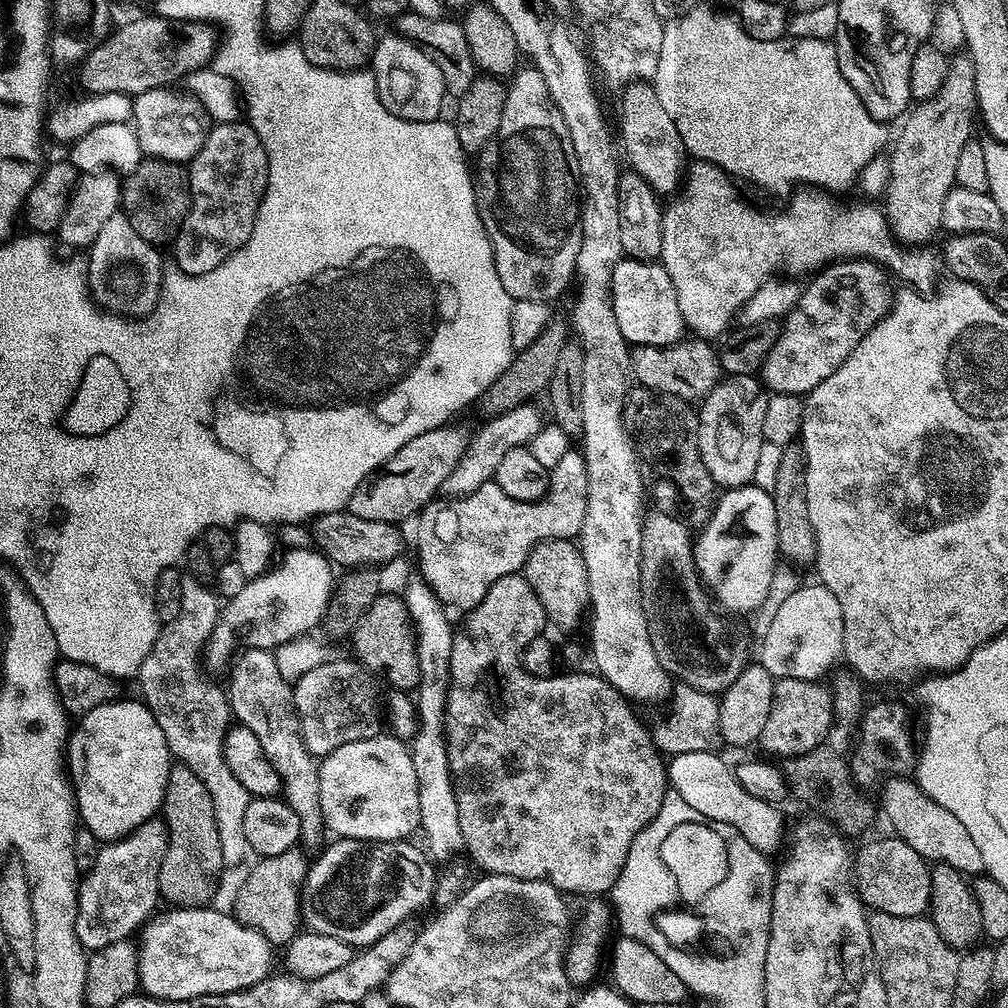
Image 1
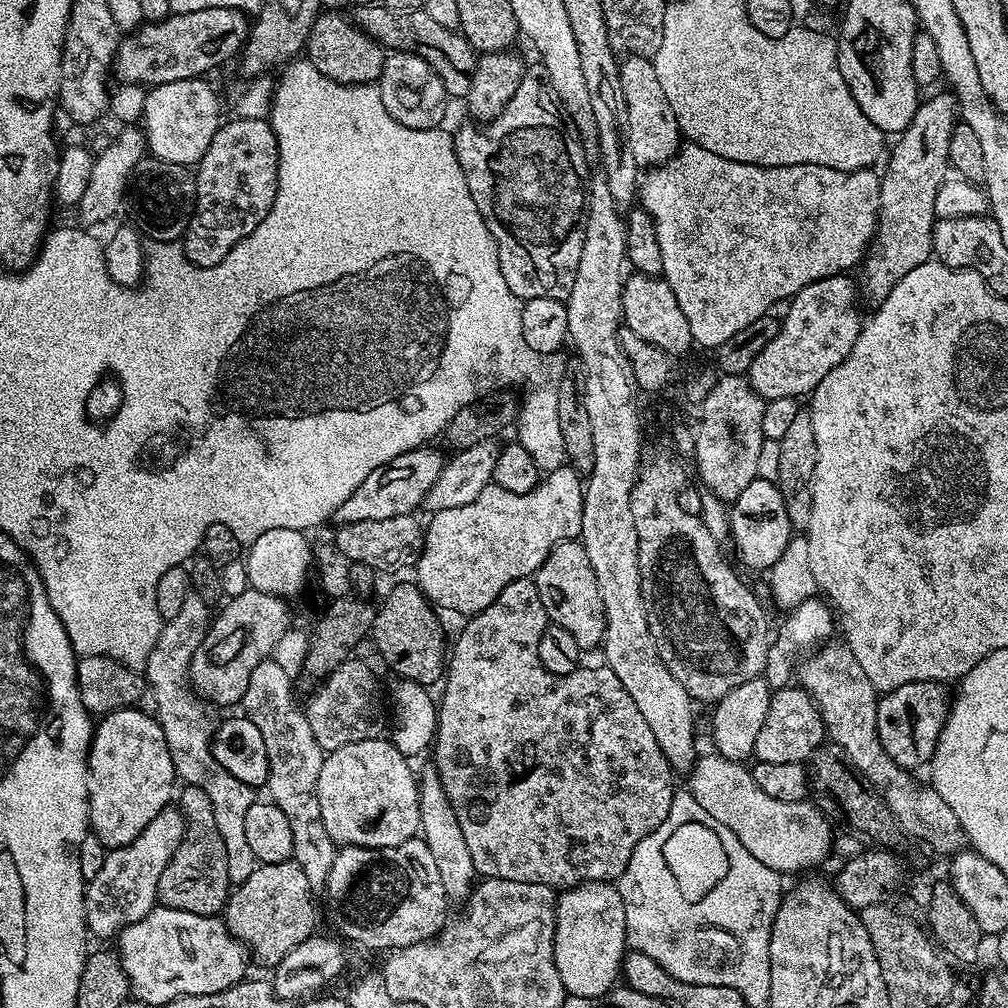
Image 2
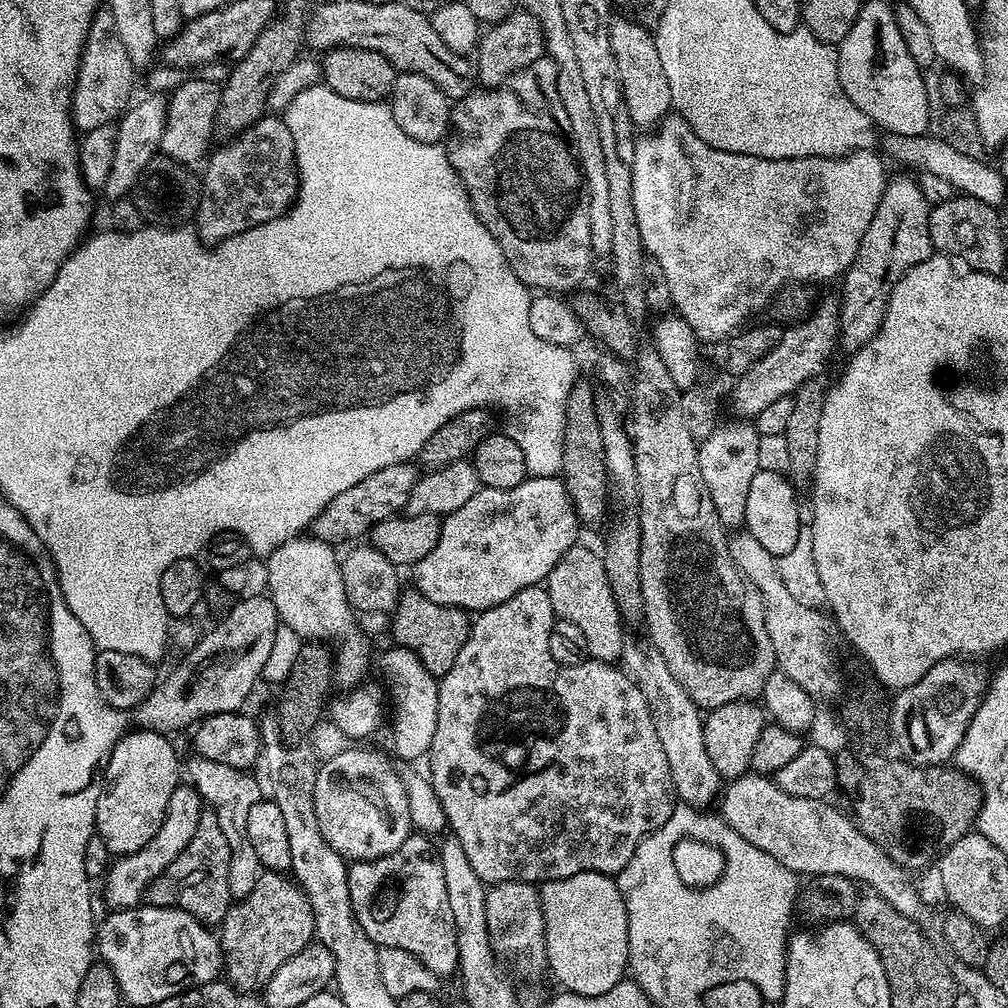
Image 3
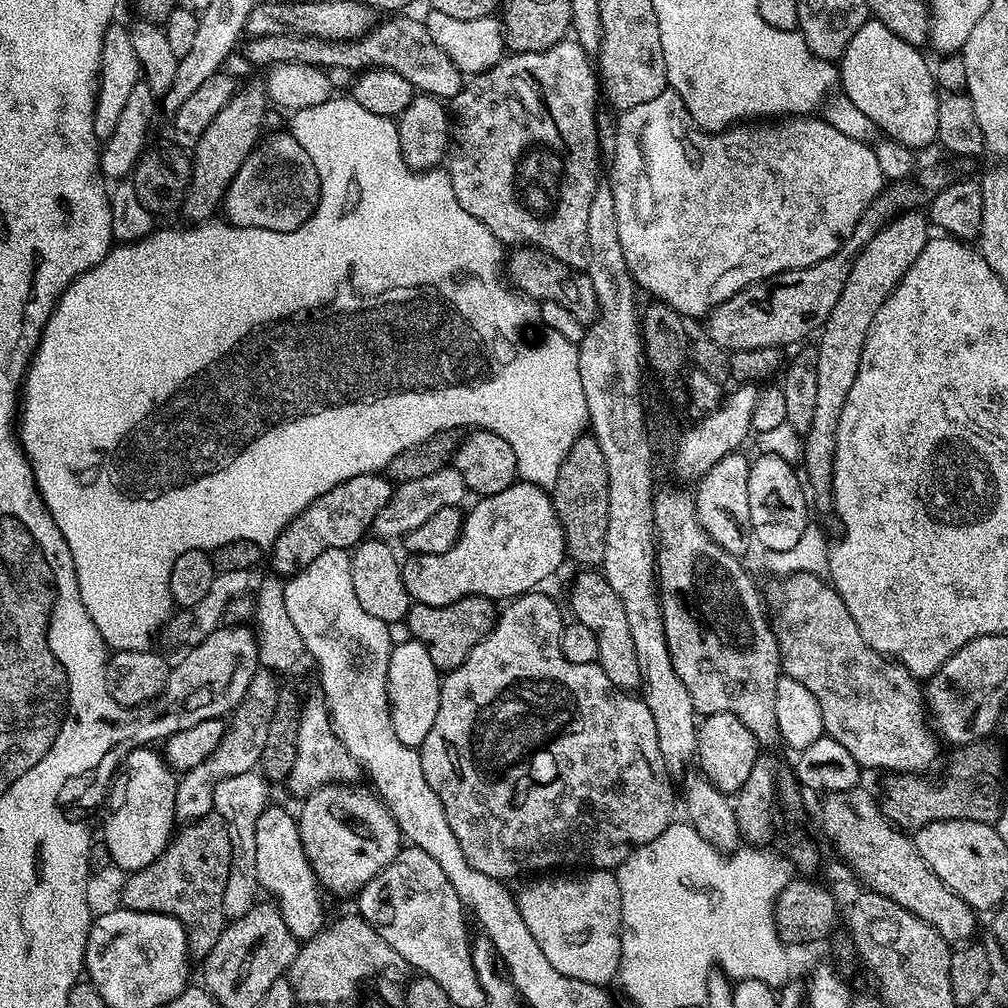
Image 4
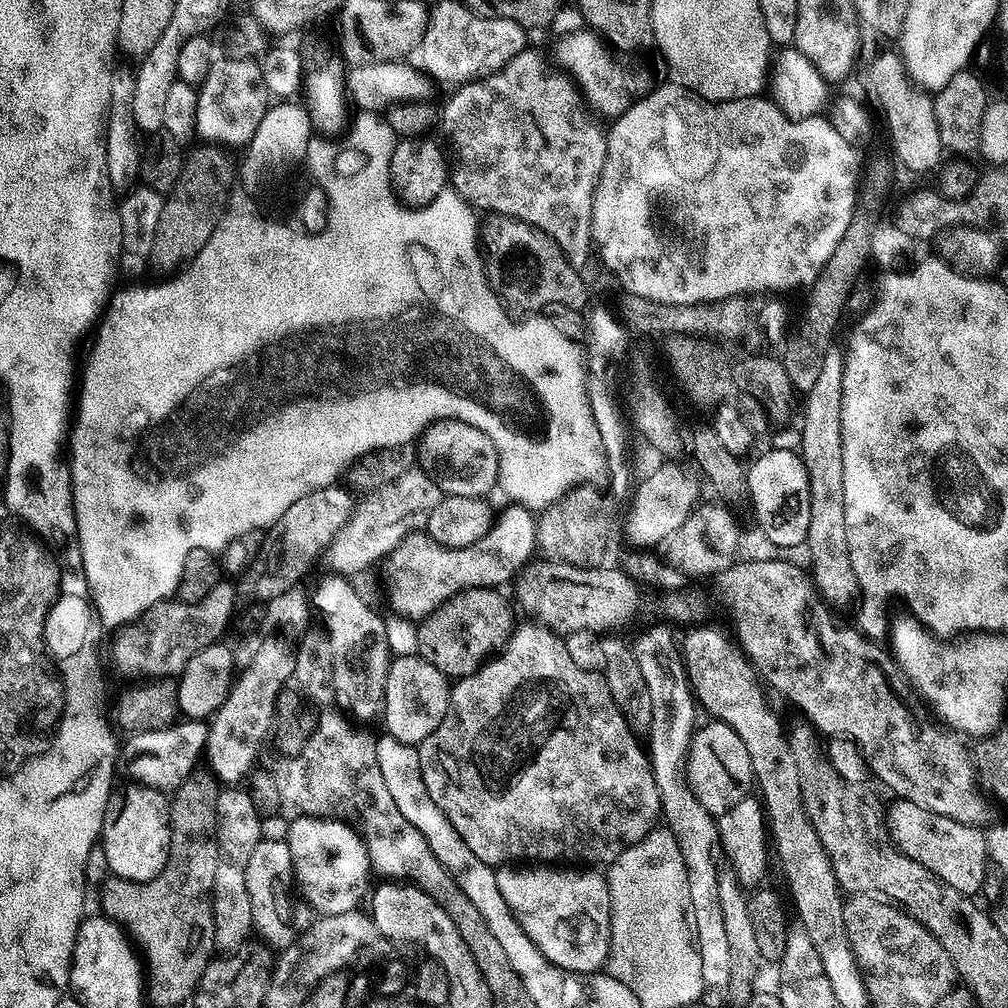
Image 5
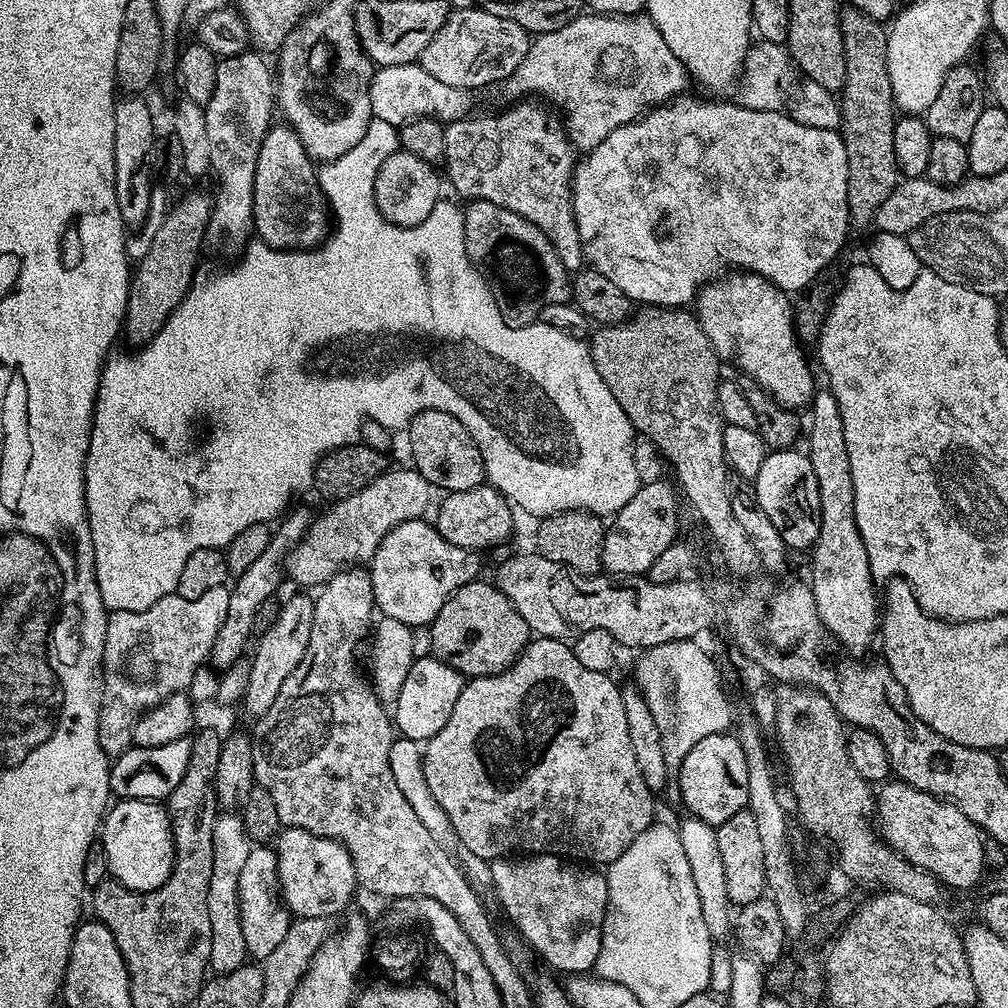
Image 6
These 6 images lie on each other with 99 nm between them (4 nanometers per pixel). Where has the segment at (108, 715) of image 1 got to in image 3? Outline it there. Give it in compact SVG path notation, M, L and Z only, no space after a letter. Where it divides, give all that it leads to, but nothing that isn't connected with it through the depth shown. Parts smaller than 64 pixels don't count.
M125 731L102 769L96 832L113 857L142 850L158 834L158 826L162 826L166 806L182 780L182 760L180 764L176 748L168 740L171 739L163 732Z

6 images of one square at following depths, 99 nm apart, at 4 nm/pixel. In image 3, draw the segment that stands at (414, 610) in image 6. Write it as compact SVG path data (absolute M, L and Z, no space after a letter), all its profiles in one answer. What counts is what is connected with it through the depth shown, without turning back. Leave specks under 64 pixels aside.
M533 476L513 488L481 487L480 491L474 494L474 498L470 498L470 502L466 502L466 506L458 506L458 510L454 510L450 515L443 517L438 534L438 546L434 546L434 550L430 550L430 554L426 554L426 558L422 558L422 562L414 565L414 572L416 572L415 591L420 592L426 598L430 598L430 602L438 602L448 608L462 608L469 613L479 614L488 608L498 606L498 602L506 602L506 598L514 598L514 594L518 594L518 590L543 585L548 579L550 570L554 570L554 566L558 566L560 559L571 548L577 547L576 535L580 531L582 531L581 522L576 516L572 500L569 498L564 481L560 476Z

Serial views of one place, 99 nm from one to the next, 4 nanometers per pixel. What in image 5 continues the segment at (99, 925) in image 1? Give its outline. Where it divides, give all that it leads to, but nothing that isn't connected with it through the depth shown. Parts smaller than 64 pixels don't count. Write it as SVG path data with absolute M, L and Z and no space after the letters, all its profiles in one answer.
M270 642L264 645L258 652L252 656L252 661L248 665L241 667L238 672L238 679L233 683L230 694L226 702L210 718L208 724L208 741L204 747L204 756L206 764L212 767L211 775L215 777L221 785L236 786L241 783L240 779L247 777L249 773L257 767L256 755L260 752L260 747L264 744L264 739L269 739L270 733L274 728L276 718L276 703L280 697L280 691L286 686L290 674L294 674L296 658L293 649L288 649L286 645L280 642Z

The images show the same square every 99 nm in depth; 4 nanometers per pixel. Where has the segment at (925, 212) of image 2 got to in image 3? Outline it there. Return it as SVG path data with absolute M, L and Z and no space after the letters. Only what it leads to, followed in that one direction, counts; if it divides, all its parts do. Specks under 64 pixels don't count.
M896 176L887 181L884 193L878 202L878 210L874 210L874 218L870 218L870 226L866 226L866 234L862 234L862 242L858 246L858 254L854 254L854 262L845 270L842 277L838 299L840 301L840 339L841 349L845 348L848 354L857 352L861 346L880 329L880 323L884 317L884 311L888 305L890 294L894 286L914 266L918 266L929 256L933 255L932 239L930 238L930 226L928 225L928 213L930 205L922 194L919 183L908 176Z

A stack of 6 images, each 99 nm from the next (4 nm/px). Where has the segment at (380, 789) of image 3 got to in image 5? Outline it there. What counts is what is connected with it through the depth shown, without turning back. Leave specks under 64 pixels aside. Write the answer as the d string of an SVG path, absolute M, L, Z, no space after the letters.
M298 816L286 833L290 846L290 858L296 871L295 879L304 886L304 896L317 908L320 916L333 916L357 911L361 907L360 899L365 899L369 891L368 872L370 873L370 857L368 845L364 837L351 823L331 816Z

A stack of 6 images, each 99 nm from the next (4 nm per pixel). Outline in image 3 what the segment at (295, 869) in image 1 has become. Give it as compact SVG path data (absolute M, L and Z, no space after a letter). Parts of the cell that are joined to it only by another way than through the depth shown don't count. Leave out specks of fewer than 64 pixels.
M261 871L254 890L250 890L246 898L235 901L224 921L218 925L220 950L224 954L223 975L227 983L231 984L237 992L259 993L270 982L270 978L274 978L278 966L282 966L286 958L294 958L294 954L298 954L313 943L315 935L316 923L312 907L295 879L289 878L282 872Z

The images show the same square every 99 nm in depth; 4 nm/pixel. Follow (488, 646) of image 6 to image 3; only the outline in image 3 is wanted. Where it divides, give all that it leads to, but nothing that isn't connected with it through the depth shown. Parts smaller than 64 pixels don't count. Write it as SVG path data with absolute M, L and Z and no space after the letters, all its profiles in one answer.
M415 590L400 592L390 619L392 636L396 639L393 641L399 647L409 648L416 654L422 666L435 678L444 676L446 670L454 666L454 658L458 658L458 650L462 650L470 627L470 616L465 609L448 608L444 604L430 602L430 598Z

